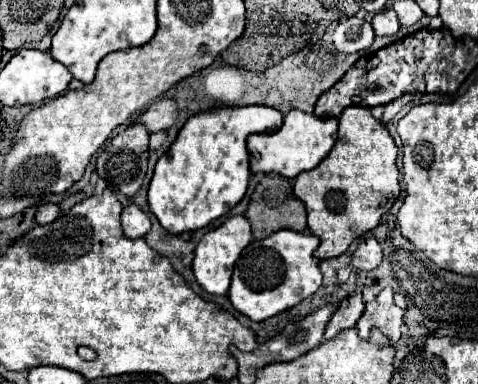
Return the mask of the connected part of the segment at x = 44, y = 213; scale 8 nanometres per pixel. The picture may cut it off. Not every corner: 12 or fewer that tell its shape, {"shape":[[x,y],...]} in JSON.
{"shape":[[43,204],[35,224],[49,224],[59,216],[57,204]]}

